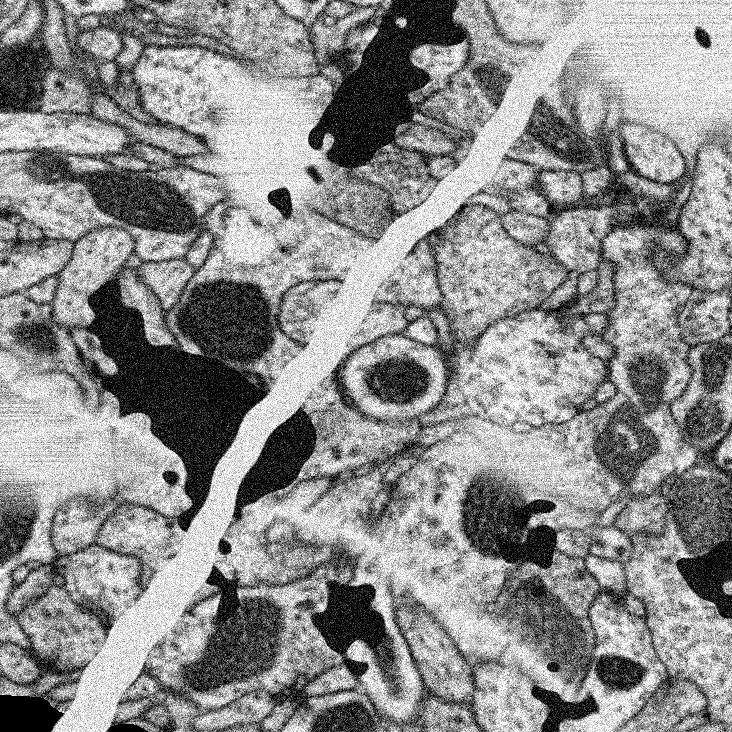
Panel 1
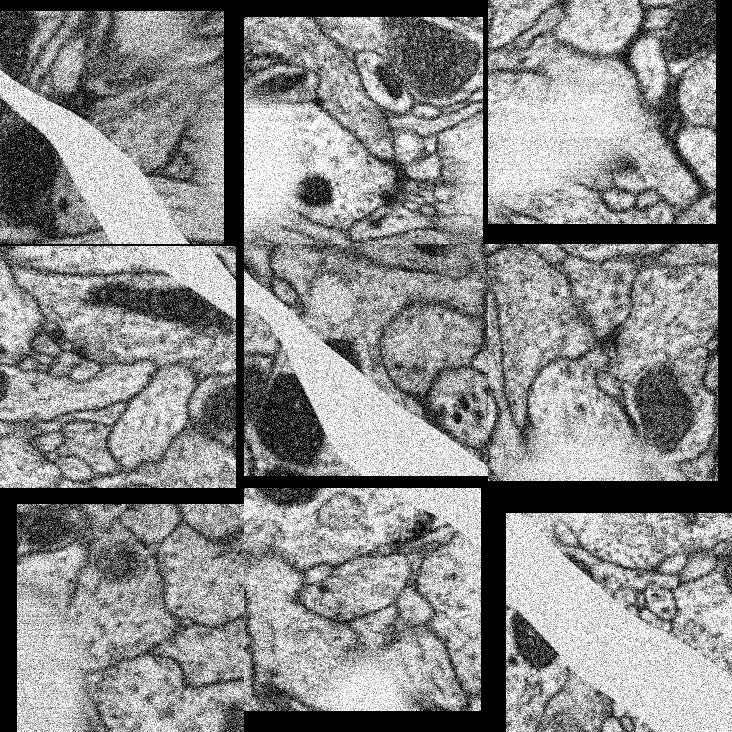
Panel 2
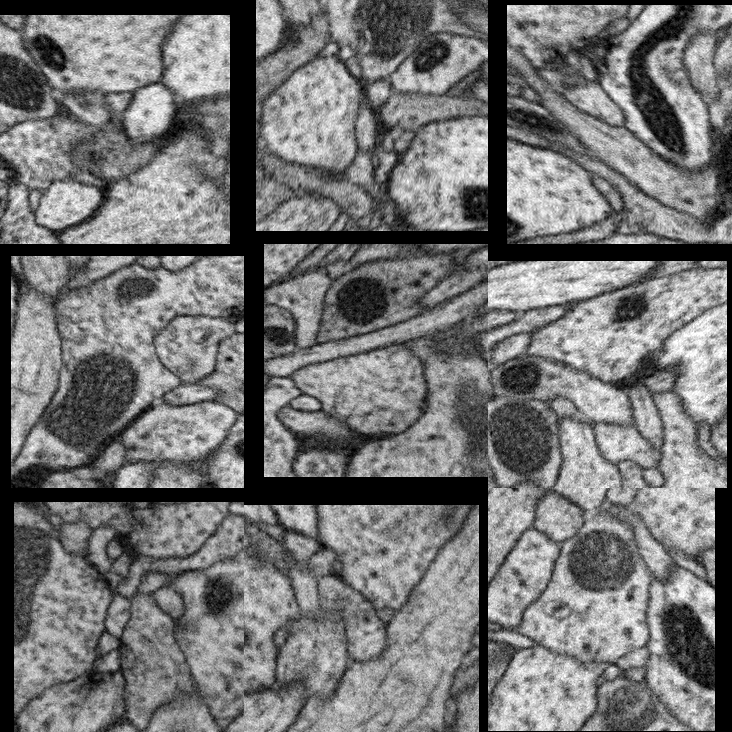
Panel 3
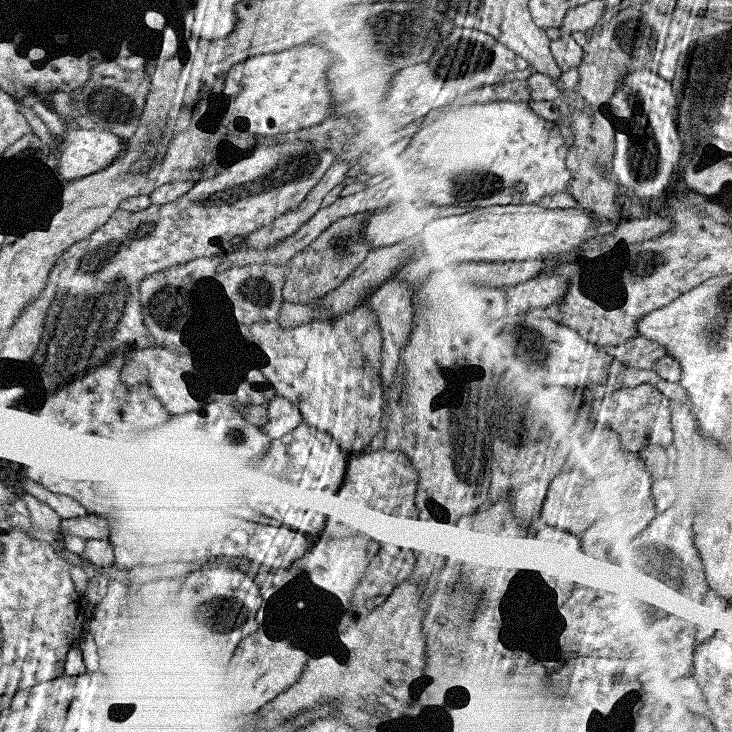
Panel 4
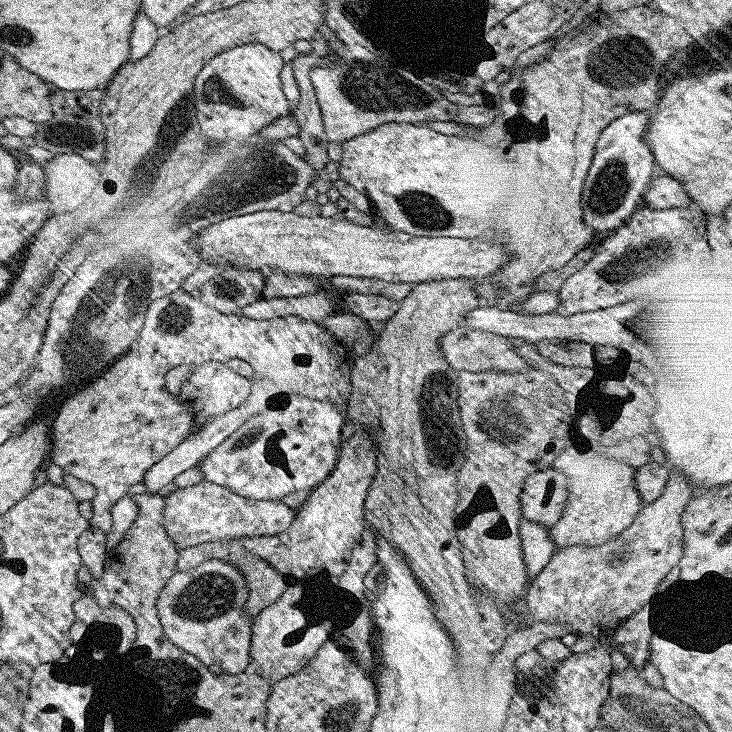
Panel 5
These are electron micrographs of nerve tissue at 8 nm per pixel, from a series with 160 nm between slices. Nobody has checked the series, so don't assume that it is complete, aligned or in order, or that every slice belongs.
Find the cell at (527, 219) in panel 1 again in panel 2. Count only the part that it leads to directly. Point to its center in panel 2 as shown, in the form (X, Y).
(547, 250)

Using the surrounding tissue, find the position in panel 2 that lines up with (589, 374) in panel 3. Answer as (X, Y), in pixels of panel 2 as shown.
(153, 347)

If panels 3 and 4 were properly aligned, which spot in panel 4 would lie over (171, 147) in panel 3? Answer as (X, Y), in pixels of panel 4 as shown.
(181, 97)

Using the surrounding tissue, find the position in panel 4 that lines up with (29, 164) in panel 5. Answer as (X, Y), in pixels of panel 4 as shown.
(45, 127)

